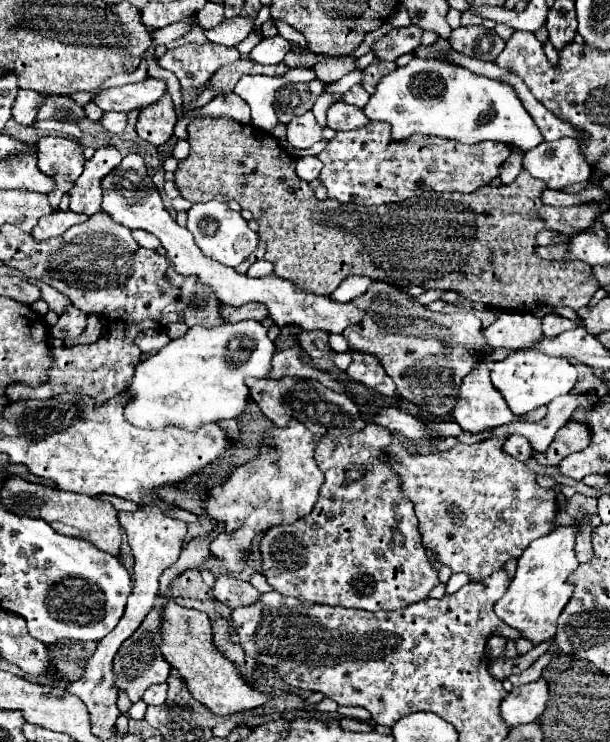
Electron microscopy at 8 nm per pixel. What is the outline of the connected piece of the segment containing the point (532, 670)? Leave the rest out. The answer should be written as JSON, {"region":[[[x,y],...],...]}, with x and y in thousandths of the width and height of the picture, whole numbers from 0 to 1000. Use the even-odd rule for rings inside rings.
{"region":[[[902,879],[890,881],[866,902],[852,908],[839,908],[833,915],[839,919],[843,926],[879,918],[887,912],[890,902],[898,898],[902,889],[905,889],[910,883],[910,880]]]}

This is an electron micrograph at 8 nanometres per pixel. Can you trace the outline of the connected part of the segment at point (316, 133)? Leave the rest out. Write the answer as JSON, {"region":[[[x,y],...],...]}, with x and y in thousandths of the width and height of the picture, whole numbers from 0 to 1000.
{"region":[[[511,148],[479,159],[469,173],[472,173],[469,189],[485,199],[508,199],[511,194],[528,189],[528,173],[521,170]]]}

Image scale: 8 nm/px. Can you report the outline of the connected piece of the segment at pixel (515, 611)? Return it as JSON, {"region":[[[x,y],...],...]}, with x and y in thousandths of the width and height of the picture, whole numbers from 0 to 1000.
{"region":[[[948,698],[941,709],[915,709],[898,722],[875,728],[849,752],[849,765],[843,782],[833,790],[833,798],[810,817],[813,830],[830,844],[846,846],[856,860],[869,863],[875,871],[905,863],[911,854],[911,836],[938,803],[941,792],[928,784],[928,779],[938,768],[948,765],[948,755],[941,749],[941,725],[954,704],[957,698]]]}

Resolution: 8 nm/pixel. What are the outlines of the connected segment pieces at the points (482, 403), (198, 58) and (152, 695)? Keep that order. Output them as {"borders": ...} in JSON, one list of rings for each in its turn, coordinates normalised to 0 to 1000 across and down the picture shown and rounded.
{"borders":[[[[793,491],[757,512],[744,566],[767,585],[787,585],[843,566],[823,531],[807,520],[803,501]]],[[[302,59],[275,67],[259,78],[259,86],[289,100],[298,113],[298,135],[315,137],[325,132],[321,119],[341,111],[354,94],[387,84],[390,78],[393,70],[387,65],[364,59]]],[[[252,922],[249,927],[243,927],[243,930],[236,933],[233,943],[236,943],[239,949],[262,951],[262,949],[269,949],[269,943],[272,943],[272,933],[275,933],[275,922]]]]}

